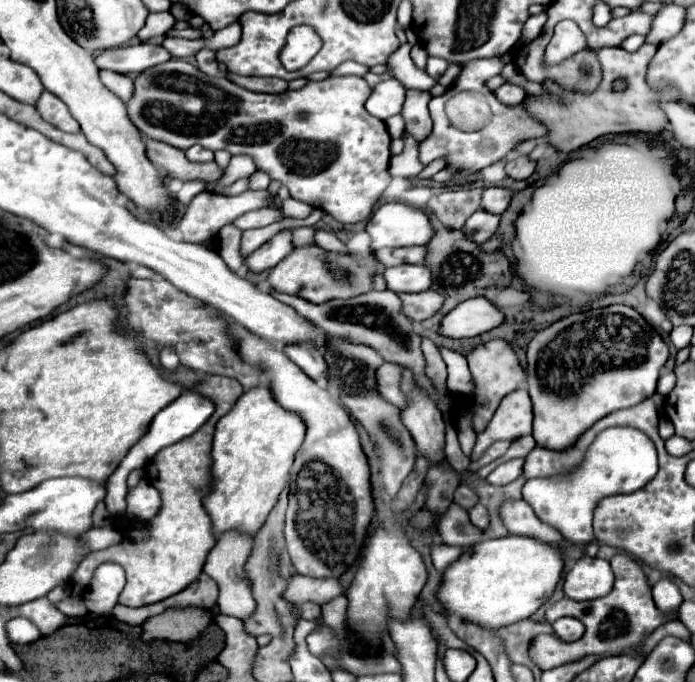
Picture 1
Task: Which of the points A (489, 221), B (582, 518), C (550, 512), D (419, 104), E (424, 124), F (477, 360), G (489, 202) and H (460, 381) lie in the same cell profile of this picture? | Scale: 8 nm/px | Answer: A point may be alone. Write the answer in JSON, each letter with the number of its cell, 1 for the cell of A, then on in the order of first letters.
{"A":1,"B":2,"C":2,"D":3,"E":3,"F":4,"G":5,"H":6}

